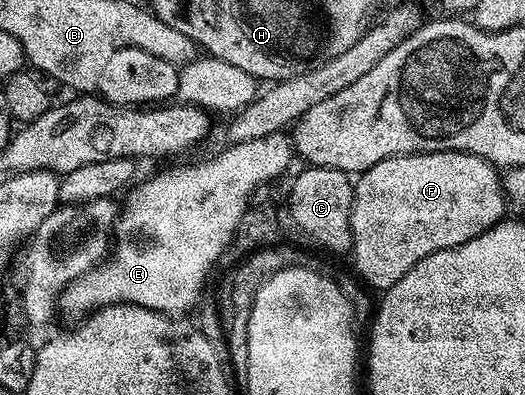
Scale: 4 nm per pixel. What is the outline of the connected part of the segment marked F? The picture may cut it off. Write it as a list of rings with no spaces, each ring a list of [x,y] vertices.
[[[407,153],[404,157],[389,157],[367,169],[354,185],[350,212],[352,253],[354,249],[354,265],[359,275],[377,291],[389,291],[420,259],[436,251],[455,249],[500,224],[507,216],[508,202],[503,178],[498,173],[490,162],[471,153]]]

